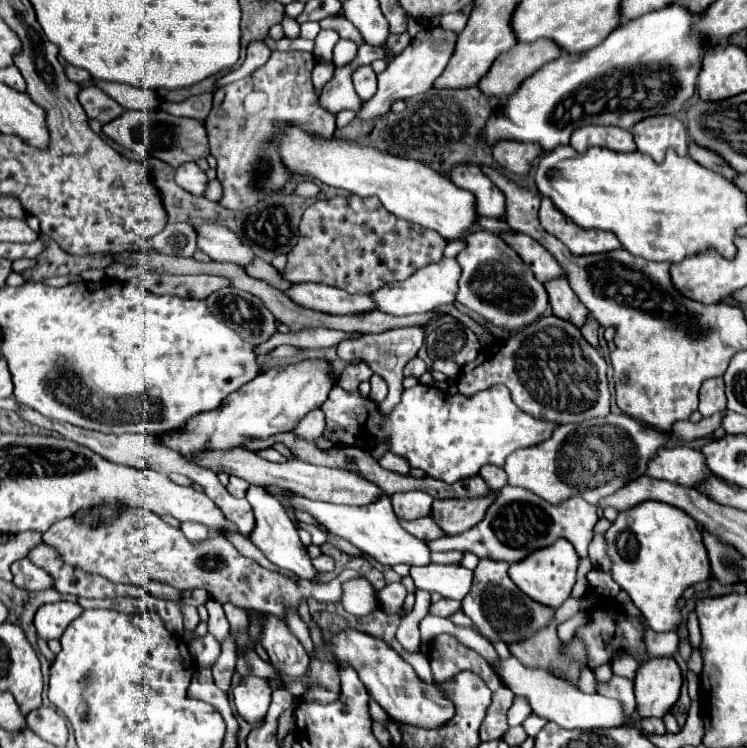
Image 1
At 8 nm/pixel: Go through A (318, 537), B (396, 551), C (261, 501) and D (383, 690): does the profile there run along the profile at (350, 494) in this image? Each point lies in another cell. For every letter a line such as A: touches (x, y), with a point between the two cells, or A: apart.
A: apart
B: touches (312, 499)
C: touches (257, 485)
D: apart

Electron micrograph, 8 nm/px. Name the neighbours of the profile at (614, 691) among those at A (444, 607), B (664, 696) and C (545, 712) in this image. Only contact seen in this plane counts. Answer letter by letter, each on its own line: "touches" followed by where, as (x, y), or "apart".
A: apart
B: touches (634, 694)
C: touches (615, 698)

